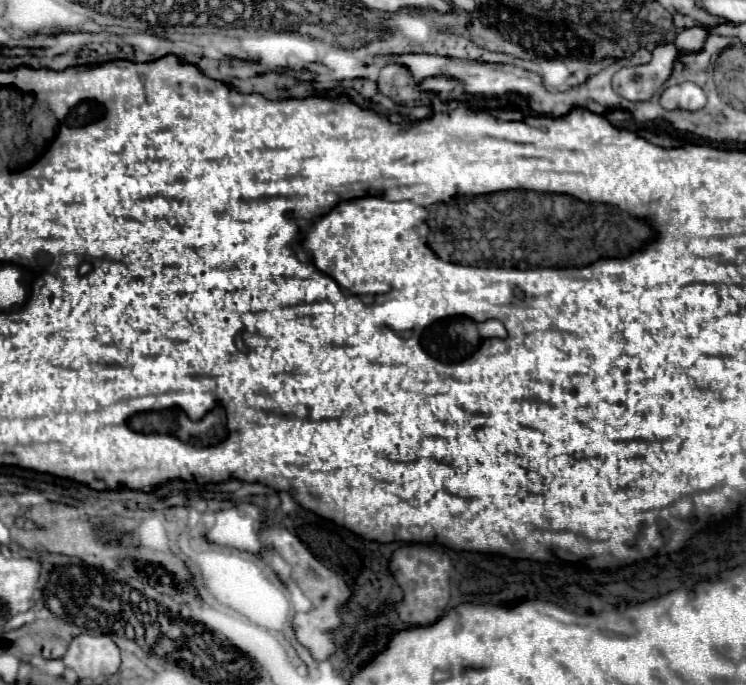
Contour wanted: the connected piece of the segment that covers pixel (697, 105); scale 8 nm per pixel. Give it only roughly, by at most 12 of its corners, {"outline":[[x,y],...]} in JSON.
{"outline":[[678,83],[660,95],[664,109],[698,111],[706,93],[696,83]]}

